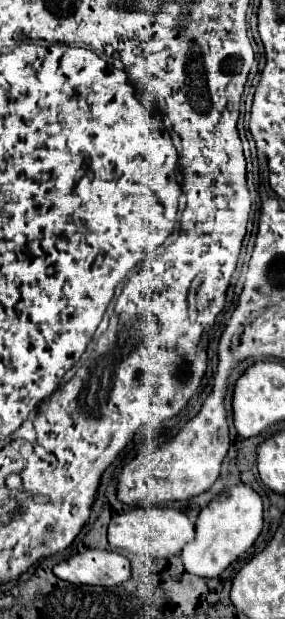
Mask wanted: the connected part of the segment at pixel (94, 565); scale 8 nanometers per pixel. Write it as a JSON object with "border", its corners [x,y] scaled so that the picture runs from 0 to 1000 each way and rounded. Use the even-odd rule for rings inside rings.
{"border":[[[309,887],[204,913],[189,929],[260,945],[421,945],[456,935],[456,906],[407,890]]]}

